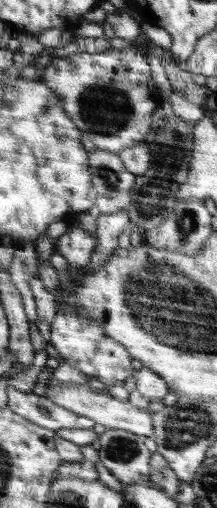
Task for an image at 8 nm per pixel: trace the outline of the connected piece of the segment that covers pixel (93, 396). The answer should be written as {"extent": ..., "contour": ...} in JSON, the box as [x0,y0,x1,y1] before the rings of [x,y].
{"extent":[47,376,154,437],"contour":[[[54,376],[50,380],[50,389],[47,398],[51,399],[57,406],[67,408],[75,414],[87,416],[96,423],[103,424],[109,429],[128,430],[133,434],[139,434],[142,437],[153,437],[154,421],[153,414],[147,409],[137,408],[129,401],[121,402],[109,395],[106,391],[95,391],[87,382],[79,384],[77,382],[65,382],[64,380],[57,380]]]}

